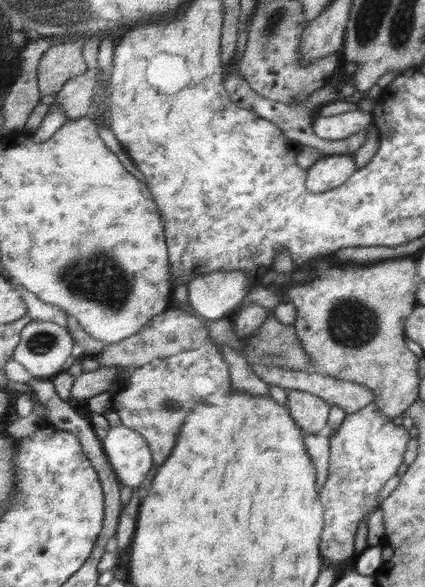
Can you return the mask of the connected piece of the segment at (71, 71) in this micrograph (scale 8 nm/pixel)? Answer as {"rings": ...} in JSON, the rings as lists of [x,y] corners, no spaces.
{"rings":[[[83,37],[53,45],[39,61],[38,89],[41,97],[55,96],[69,78],[79,77],[87,70],[81,55]]]}

